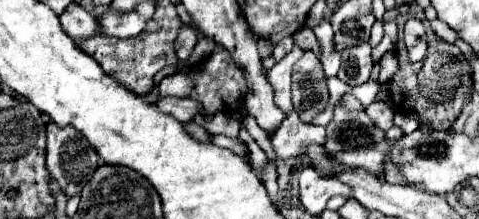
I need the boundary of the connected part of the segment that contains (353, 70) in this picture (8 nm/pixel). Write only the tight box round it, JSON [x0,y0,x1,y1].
[338,43,372,85]

